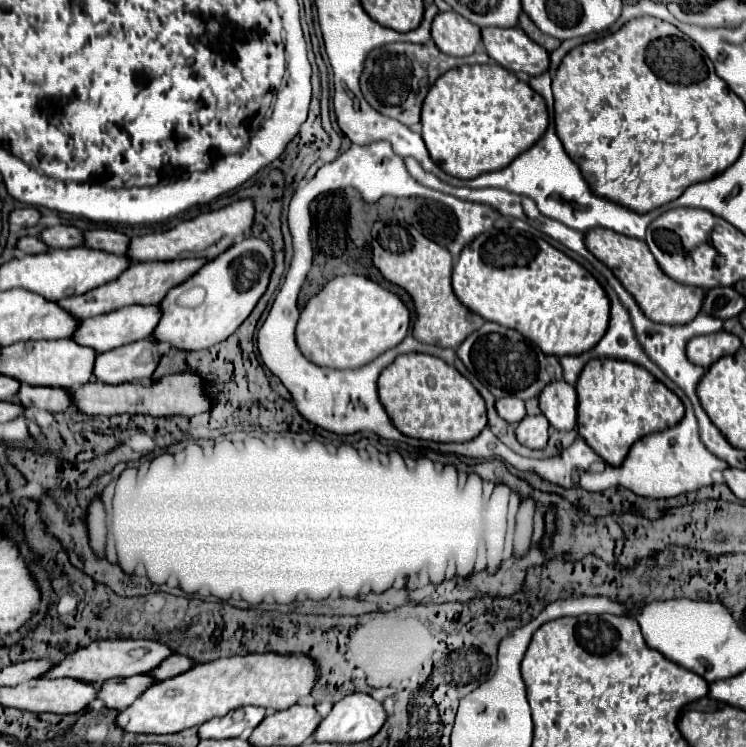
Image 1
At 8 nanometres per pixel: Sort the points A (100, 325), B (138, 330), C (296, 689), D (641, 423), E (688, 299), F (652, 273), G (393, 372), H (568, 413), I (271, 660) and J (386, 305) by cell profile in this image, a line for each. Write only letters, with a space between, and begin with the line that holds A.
A B
C I
D
E F
G
H
J

